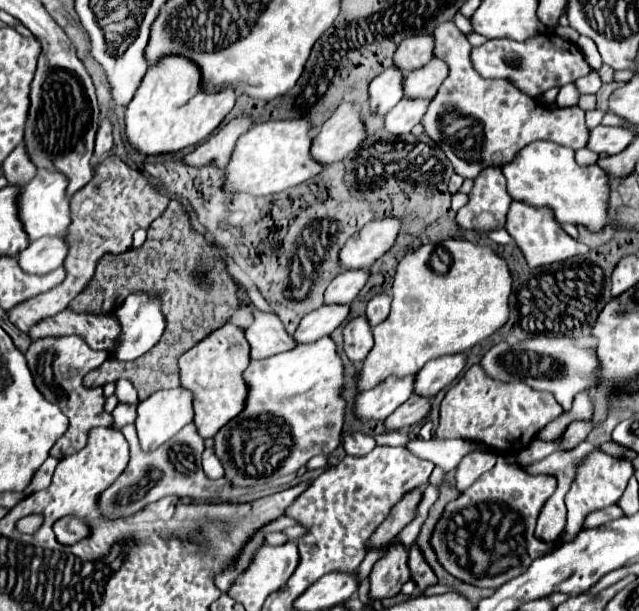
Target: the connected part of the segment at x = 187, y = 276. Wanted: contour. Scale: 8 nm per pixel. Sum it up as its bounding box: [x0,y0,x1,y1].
[70,200,240,400]

